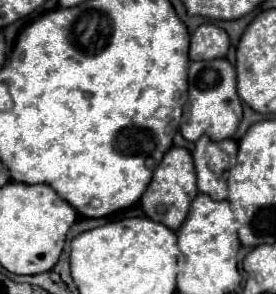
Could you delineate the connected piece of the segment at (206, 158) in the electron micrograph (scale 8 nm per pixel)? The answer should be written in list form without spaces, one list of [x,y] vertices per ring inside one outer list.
[[[201,137],[195,143],[193,161],[195,161],[195,169],[197,169],[197,189],[201,193],[213,197],[215,201],[227,199],[227,179],[229,179],[229,173],[237,161],[237,143],[233,139],[209,141],[209,137]]]

